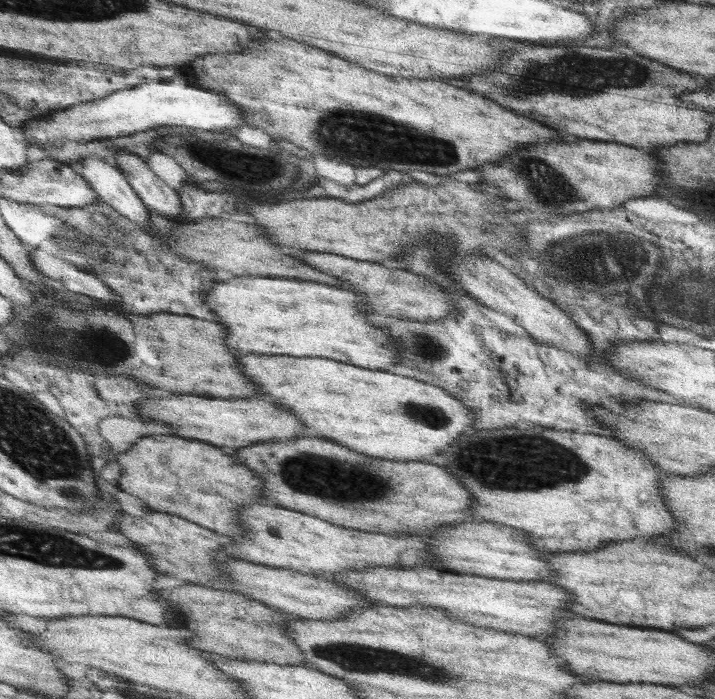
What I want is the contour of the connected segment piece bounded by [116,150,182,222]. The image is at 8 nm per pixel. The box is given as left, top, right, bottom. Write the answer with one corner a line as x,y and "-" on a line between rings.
118,150
116,163
122,174
126,176
128,184
147,207
156,210
168,220
182,222
182,217
180,217
182,203
178,190
157,177
137,153
130,154
130,152

